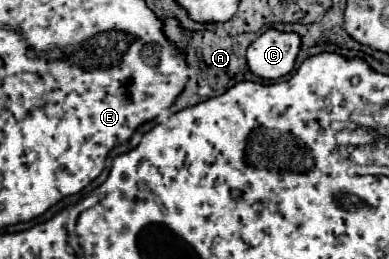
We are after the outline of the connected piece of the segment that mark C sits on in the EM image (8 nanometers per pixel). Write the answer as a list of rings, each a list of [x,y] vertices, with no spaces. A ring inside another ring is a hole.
[[[266,30],[248,48],[246,60],[252,74],[276,80],[292,72],[296,54],[300,50],[300,38],[294,32]]]

